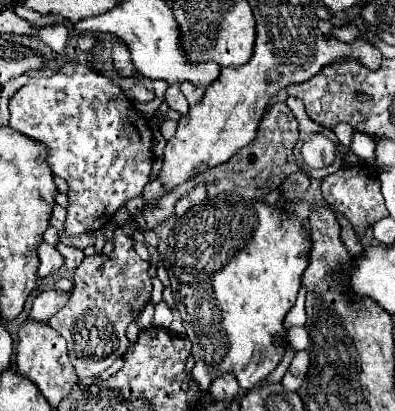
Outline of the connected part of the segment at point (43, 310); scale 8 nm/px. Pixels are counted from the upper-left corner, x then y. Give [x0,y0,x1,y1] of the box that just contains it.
[30,290,68,322]

